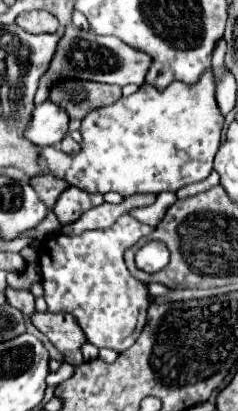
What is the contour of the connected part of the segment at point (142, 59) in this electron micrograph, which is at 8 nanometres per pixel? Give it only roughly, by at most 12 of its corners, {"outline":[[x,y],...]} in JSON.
{"outline":[[66,27],[34,105],[58,79],[142,85],[152,61],[116,37]]}

